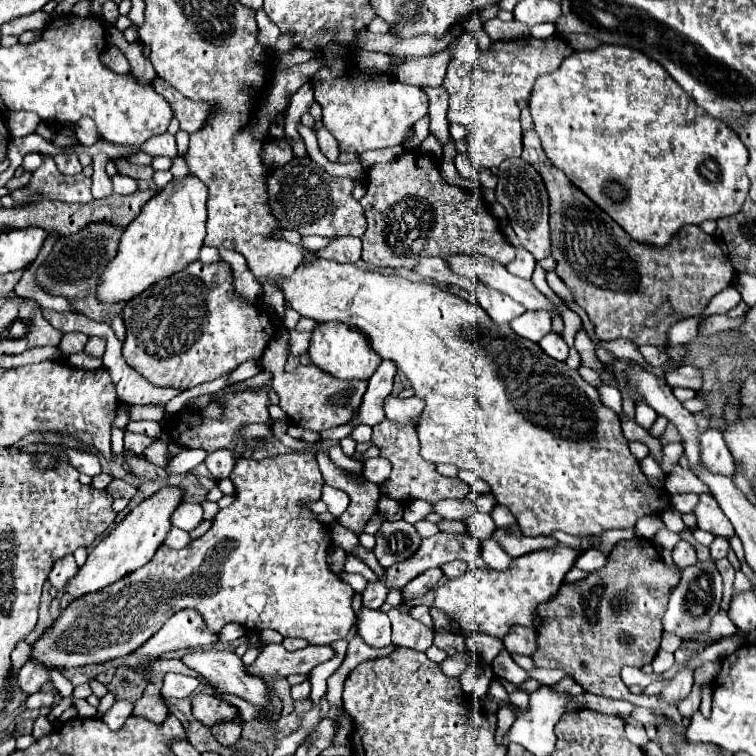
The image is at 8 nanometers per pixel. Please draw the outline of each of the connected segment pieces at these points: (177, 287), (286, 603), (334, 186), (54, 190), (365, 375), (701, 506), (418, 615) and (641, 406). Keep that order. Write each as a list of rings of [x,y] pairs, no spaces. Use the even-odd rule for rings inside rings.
[[[193,261],[175,275],[153,283],[141,295],[129,299],[123,307],[123,319],[127,325],[127,339],[123,341],[125,361],[157,387],[189,389],[229,375],[249,359],[259,359],[267,349],[267,343],[277,335],[279,321],[265,309],[249,305],[237,293],[233,281],[233,269],[229,263],[219,261],[205,265]]]
[[[287,453],[287,455],[277,455],[277,457],[267,457],[267,459],[261,459],[261,461],[255,461],[255,459],[243,459],[239,457],[237,463],[235,463],[235,469],[231,473],[231,481],[235,483],[235,503],[227,509],[221,509],[215,517],[215,523],[211,525],[211,529],[199,537],[199,539],[193,539],[187,547],[183,549],[169,549],[167,545],[161,545],[161,549],[157,549],[157,553],[153,555],[153,559],[141,567],[137,573],[131,573],[123,579],[119,579],[117,583],[105,587],[103,591],[97,591],[97,593],[87,593],[79,599],[73,599],[69,603],[69,607],[61,613],[61,617],[53,623],[53,627],[47,629],[47,633],[35,643],[33,647],[33,653],[31,657],[35,657],[37,661],[45,663],[49,669],[53,667],[81,667],[81,665],[95,665],[95,663],[105,663],[105,661],[111,661],[111,659],[117,659],[117,657],[125,657],[129,655],[131,651],[135,651],[137,647],[141,647],[147,639],[151,639],[161,627],[163,623],[179,609],[185,609],[185,607],[193,607],[195,611],[201,613],[205,625],[209,631],[213,633],[219,633],[227,623],[237,623],[249,631],[263,631],[263,629],[275,629],[277,633],[281,633],[283,637],[301,637],[305,641],[309,641],[311,645],[329,645],[331,641],[337,641],[337,639],[343,639],[349,629],[353,627],[355,623],[355,613],[353,613],[353,607],[351,607],[351,601],[353,601],[353,589],[349,585],[345,585],[341,579],[335,577],[335,573],[329,569],[327,565],[327,553],[329,553],[329,547],[331,547],[331,541],[326,534],[326,525],[317,521],[317,515],[303,507],[303,503],[315,503],[319,501],[321,497],[321,487],[323,487],[323,477],[321,477],[321,471],[319,471],[319,465],[315,461],[315,455],[313,453]]]
[[[293,157],[287,165],[277,167],[269,177],[269,201],[283,229],[299,231],[303,237],[323,235],[337,239],[343,235],[361,237],[365,233],[365,215],[351,195],[353,181],[331,177],[311,159]]]
[[[45,157],[43,165],[33,171],[29,183],[11,191],[13,207],[27,207],[41,201],[63,201],[63,203],[89,203],[91,195],[91,178],[82,173],[66,176],[62,174],[53,157]]]
[[[341,321],[319,323],[315,327],[315,333],[309,345],[309,355],[317,367],[321,367],[323,371],[331,373],[337,379],[365,379],[367,381],[381,363],[381,357],[369,347],[369,341],[365,339],[365,335],[361,335],[361,331]]]
[[[701,493],[699,501],[693,509],[693,515],[697,517],[697,529],[709,531],[713,535],[721,537],[733,537],[733,525],[725,517],[725,513],[717,507],[717,501],[709,493]]]
[[[415,605],[415,607],[411,609],[411,617],[417,619],[417,621],[421,621],[421,623],[425,623],[429,629],[433,627],[433,619],[431,619],[431,615],[429,615],[429,607],[427,607],[427,605]]]
[[[639,399],[637,405],[635,405],[635,421],[649,431],[649,427],[653,425],[655,419],[657,419],[655,417],[655,411],[645,403],[645,399]]]

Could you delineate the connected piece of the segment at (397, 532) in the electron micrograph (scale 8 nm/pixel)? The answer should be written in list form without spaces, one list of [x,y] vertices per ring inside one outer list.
[[[383,521],[377,535],[375,535],[375,557],[383,567],[391,567],[393,563],[399,563],[401,559],[407,559],[417,551],[421,539],[413,525],[405,521]]]

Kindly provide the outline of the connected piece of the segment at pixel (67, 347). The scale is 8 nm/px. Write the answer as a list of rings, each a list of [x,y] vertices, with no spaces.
[[[67,333],[65,339],[61,341],[59,349],[63,351],[63,355],[65,355],[65,359],[67,359],[67,357],[71,357],[71,355],[75,355],[75,353],[81,353],[83,347],[85,347],[85,343],[87,343],[87,339],[89,339],[89,337],[87,337],[85,333]]]

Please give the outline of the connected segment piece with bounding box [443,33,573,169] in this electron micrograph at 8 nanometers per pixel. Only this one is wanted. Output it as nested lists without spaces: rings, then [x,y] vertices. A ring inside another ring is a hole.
[[[471,33],[459,35],[453,43],[451,61],[447,67],[447,77],[443,79],[443,87],[449,93],[449,113],[447,119],[451,123],[461,123],[469,129],[469,157],[477,169],[499,167],[509,157],[521,157],[521,123],[519,123],[519,103],[529,101],[533,85],[539,75],[553,73],[561,65],[561,61],[573,53],[573,49],[559,37],[553,35],[549,39],[533,39],[521,37],[511,41],[495,41],[487,51],[479,51],[477,39]]]

